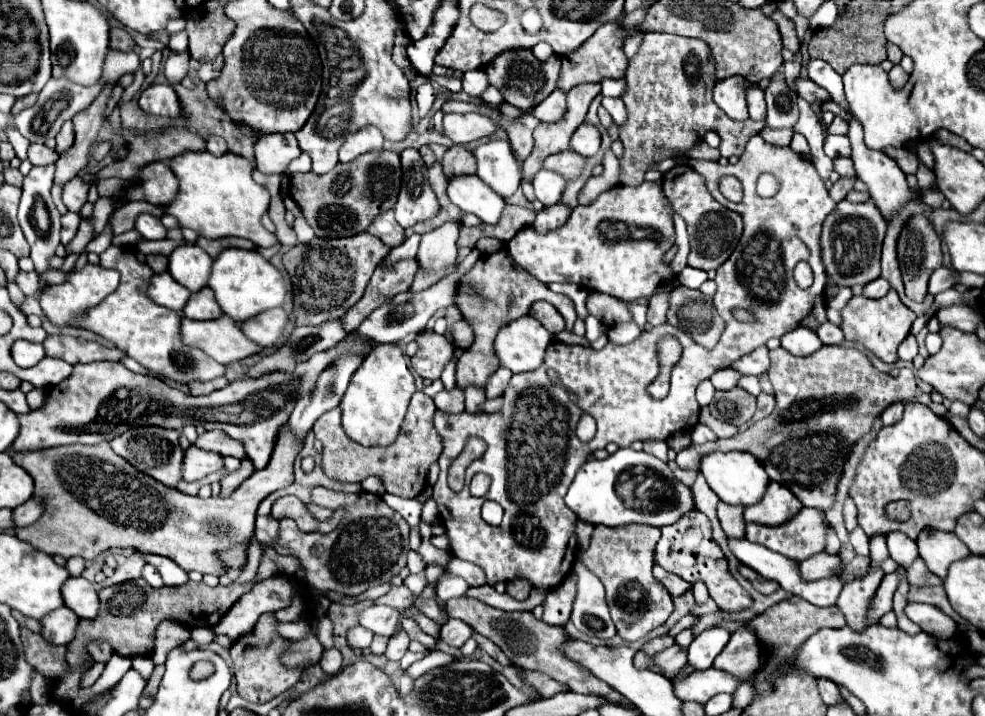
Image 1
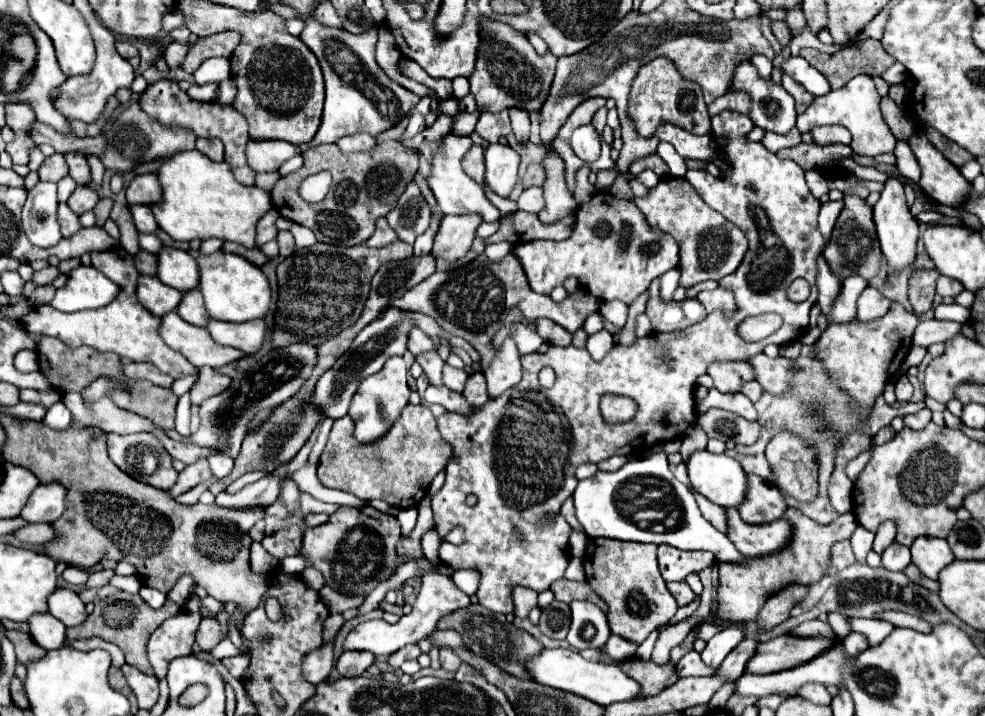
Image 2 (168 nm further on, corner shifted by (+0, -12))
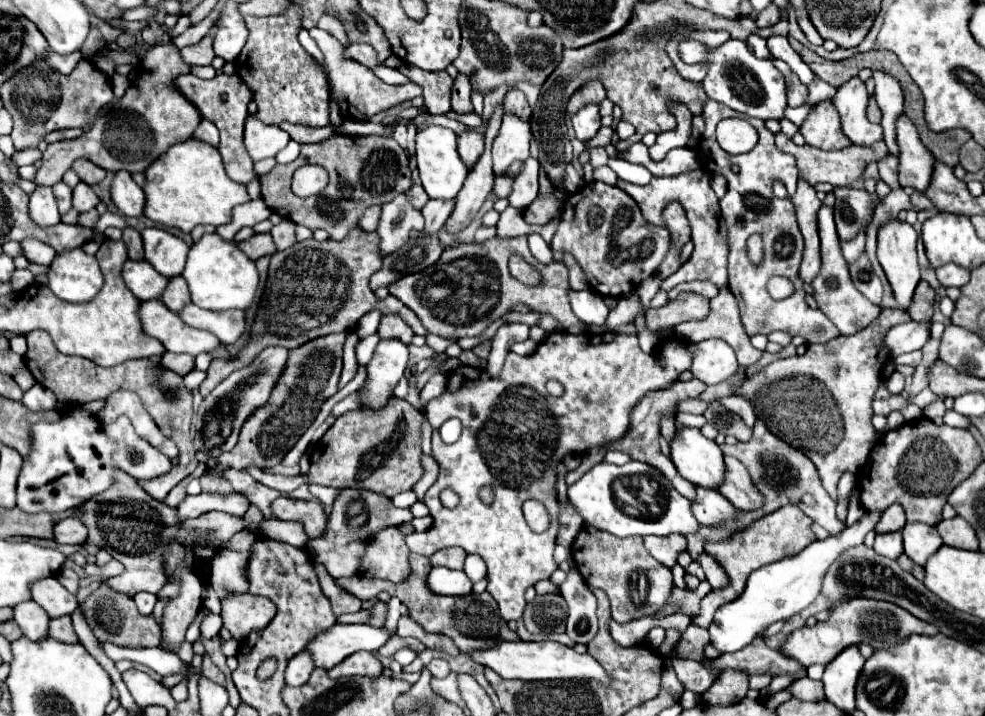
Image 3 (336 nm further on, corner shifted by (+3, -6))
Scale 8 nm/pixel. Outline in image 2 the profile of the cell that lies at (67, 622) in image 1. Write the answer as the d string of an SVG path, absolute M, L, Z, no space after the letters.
M36 614L28 624L30 636L44 650L56 650L66 644L66 626L52 614Z

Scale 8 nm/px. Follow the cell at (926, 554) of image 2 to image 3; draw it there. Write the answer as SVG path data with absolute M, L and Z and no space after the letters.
M907 522L905 528L901 530L903 534L903 546L905 554L915 562L915 564L925 564L927 558L937 552L943 546L941 536L937 534L935 526L921 524L921 522Z

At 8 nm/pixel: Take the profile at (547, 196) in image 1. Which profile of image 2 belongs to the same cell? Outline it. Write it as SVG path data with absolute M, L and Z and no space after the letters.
M532 186L532 188L526 188L520 198L518 198L518 208L524 210L524 212L532 212L532 214L538 214L544 210L544 190L540 186Z

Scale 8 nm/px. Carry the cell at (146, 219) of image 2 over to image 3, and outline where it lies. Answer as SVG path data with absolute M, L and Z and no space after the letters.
M127 170L115 174L111 182L111 200L123 216L141 216L145 206L145 196L141 186L137 186Z

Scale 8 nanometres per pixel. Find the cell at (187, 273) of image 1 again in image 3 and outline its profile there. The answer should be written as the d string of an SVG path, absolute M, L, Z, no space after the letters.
M145 228L141 236L143 236L145 260L153 264L157 272L161 272L165 278L173 278L173 274L181 274L189 252L189 246L181 238L161 228Z

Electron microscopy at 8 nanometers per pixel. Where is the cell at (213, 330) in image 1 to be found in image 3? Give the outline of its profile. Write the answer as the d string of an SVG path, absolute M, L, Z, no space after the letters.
M143 300L137 314L143 332L157 338L167 352L197 356L201 352L211 352L221 344L217 336L185 326L161 300Z

